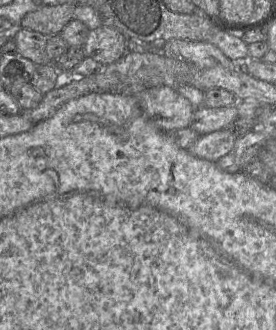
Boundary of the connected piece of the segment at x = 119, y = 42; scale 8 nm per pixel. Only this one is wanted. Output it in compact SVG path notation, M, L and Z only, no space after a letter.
M101 26L89 32L83 46L85 57L110 65L129 51L129 41L114 28Z

